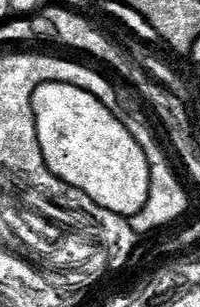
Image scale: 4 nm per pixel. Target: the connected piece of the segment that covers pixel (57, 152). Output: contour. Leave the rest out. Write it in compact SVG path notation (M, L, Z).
M42 84L33 96L34 125L40 138L42 160L64 182L76 186L84 194L88 194L90 204L100 207L111 217L129 218L144 210L144 202L148 202L150 189L150 171L148 158L144 158L144 150L128 134L125 123L114 117L111 109L105 108L92 94L80 90L71 84Z

